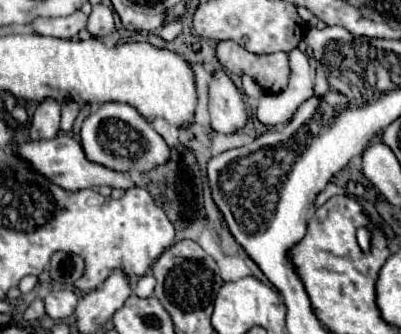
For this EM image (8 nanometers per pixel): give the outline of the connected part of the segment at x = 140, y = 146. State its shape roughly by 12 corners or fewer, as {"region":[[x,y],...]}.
{"region":[[100,104],[84,120],[90,162],[150,172],[170,146],[128,104]]}

